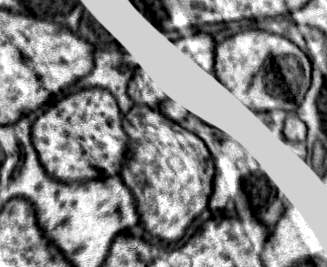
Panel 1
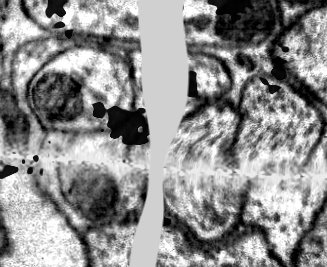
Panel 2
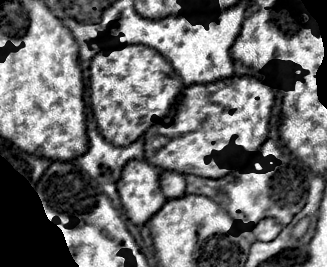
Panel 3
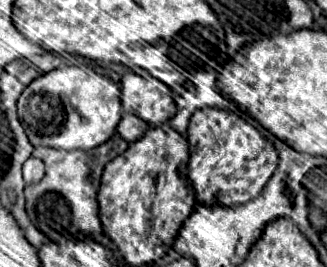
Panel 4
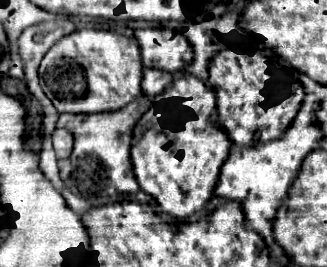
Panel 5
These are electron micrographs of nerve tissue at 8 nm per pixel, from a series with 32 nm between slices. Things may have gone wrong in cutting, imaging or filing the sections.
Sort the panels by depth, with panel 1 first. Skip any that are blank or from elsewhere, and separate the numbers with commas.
1, 3, 4, 2, 5

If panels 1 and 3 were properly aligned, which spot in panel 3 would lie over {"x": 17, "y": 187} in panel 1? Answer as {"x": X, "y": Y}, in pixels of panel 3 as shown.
{"x": 130, "y": 17}

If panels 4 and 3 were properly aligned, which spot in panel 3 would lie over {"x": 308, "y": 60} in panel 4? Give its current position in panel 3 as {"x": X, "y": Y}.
{"x": 2, "y": 97}

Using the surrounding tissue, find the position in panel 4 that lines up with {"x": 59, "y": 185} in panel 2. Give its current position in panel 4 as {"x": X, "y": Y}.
{"x": 23, "y": 201}

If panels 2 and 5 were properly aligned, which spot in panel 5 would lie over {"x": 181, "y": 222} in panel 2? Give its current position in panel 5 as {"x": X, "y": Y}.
{"x": 152, "y": 199}

